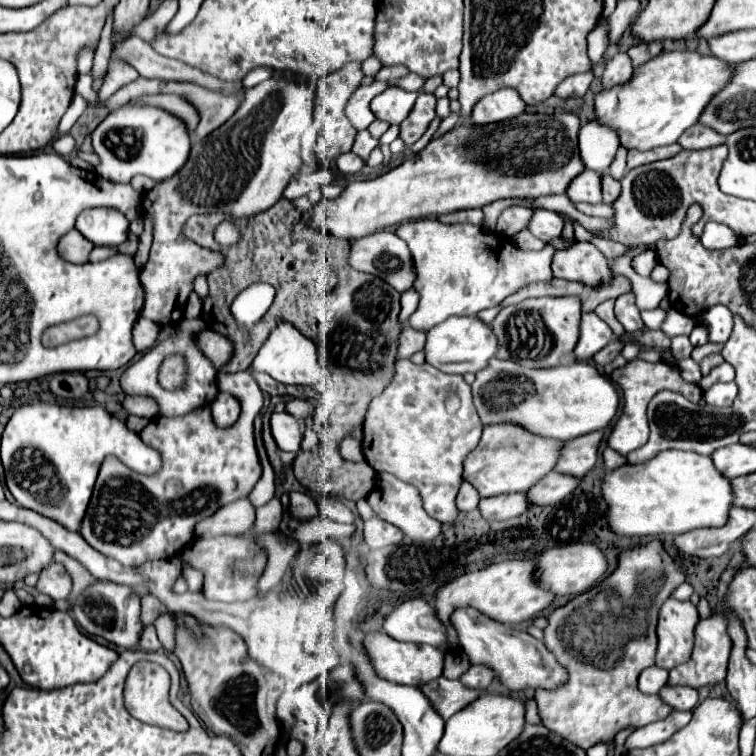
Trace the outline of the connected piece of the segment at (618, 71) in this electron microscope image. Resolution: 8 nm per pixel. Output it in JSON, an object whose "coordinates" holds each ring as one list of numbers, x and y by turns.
{"coordinates":[[625,52,615,54,613,60,607,62,607,72,603,74,603,88,613,88,617,84,623,84,631,78,633,74,633,66,631,60]]}

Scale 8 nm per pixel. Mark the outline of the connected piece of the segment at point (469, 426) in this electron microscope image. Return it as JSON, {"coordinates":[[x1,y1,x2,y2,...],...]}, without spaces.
{"coordinates":[[409,360,395,364,395,376,391,384,371,400,365,416,365,440,363,454,375,472,387,472,411,486,415,486,423,498,423,508,441,524,453,524,459,516,455,496,463,482,463,460,477,446,483,424,471,402,471,386,459,374,445,374,429,364,415,366]]}

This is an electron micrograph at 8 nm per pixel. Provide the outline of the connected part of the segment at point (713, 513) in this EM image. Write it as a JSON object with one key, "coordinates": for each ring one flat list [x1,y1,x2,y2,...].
{"coordinates":[[667,450,643,464,625,464,603,480,607,520,613,532,625,536,659,536,689,532,695,528,719,528,733,508,733,486,713,468,709,456]]}

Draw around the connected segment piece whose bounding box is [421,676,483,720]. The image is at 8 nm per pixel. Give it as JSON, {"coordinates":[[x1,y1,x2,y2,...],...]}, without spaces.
{"coordinates":[[443,676,431,684,423,684,421,690,425,692,425,696,431,700,435,710,445,720,449,720,449,716,461,712,461,708,469,706,473,700,477,700,477,696,483,694,481,690,465,688,459,680,447,680]]}

